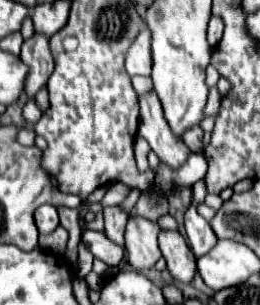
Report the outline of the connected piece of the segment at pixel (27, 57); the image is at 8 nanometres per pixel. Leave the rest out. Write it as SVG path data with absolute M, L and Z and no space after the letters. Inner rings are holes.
M33 33L33 37L27 39L21 47L21 59L25 61L25 65L29 65L25 93L29 99L33 99L35 93L43 85L47 85L47 79L53 73L53 55L49 49L49 37L43 33Z

